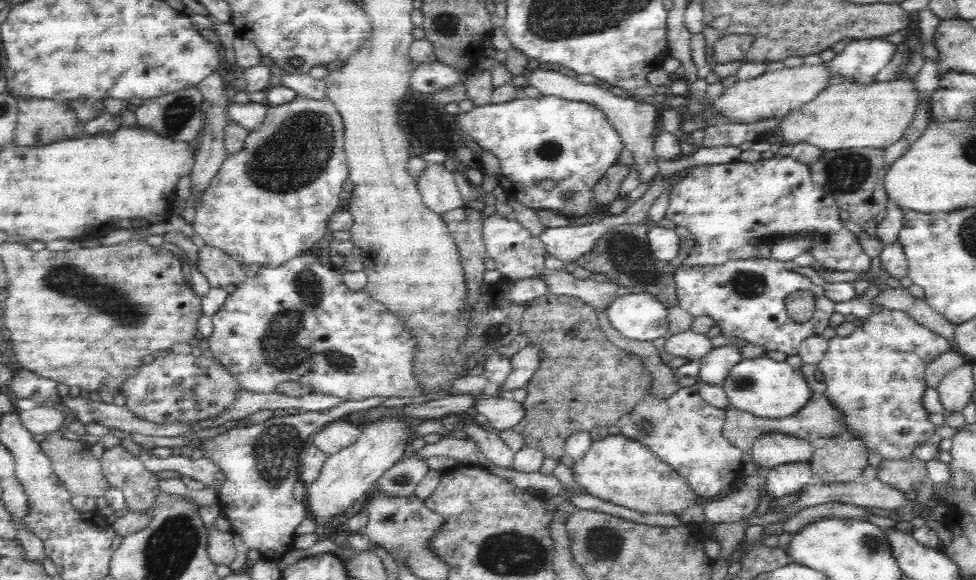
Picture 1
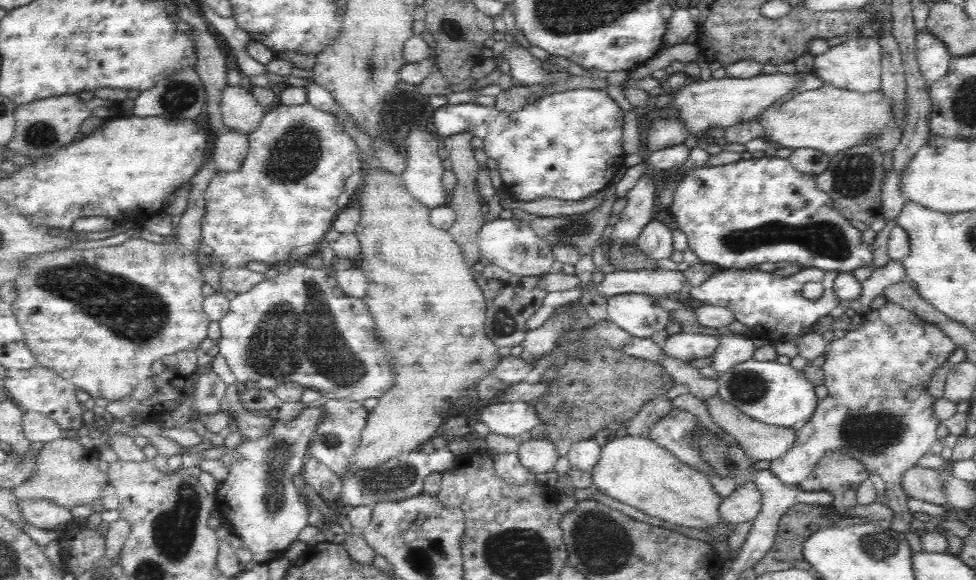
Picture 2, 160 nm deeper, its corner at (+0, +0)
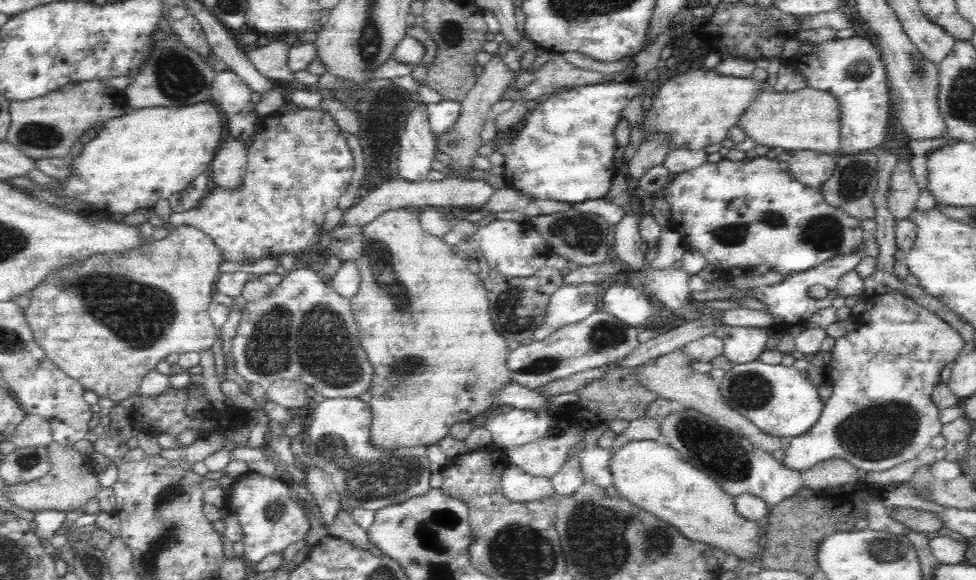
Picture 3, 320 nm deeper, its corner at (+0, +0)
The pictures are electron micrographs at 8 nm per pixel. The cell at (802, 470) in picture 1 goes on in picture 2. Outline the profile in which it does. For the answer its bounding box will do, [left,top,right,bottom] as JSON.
[769,301,957,534]

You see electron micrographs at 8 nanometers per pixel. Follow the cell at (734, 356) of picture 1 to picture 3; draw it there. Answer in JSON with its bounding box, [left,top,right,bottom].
[716,325,770,364]

